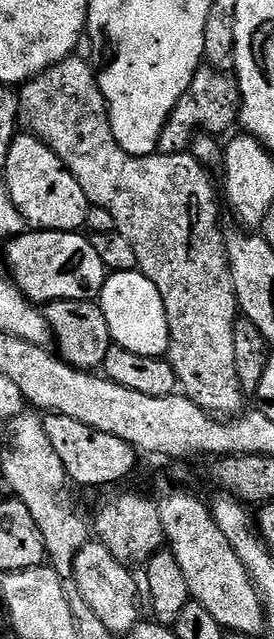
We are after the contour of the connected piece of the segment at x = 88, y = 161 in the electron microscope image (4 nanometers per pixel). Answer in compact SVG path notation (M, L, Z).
M71 57L66 59L63 63L58 63L55 67L42 71L37 78L30 80L30 82L21 84L18 101L21 126L29 134L36 136L40 141L44 141L44 145L48 145L48 149L52 149L52 153L56 153L56 157L60 157L60 161L64 161L64 165L70 170L72 177L76 177L76 181L80 181L80 189L84 189L88 201L93 206L106 209L108 213L112 213L112 218L117 227L117 234L124 236L132 245L132 249L136 253L138 271L142 272L144 277L148 277L148 280L152 281L153 285L156 285L160 297L163 298L164 310L167 313L168 327L170 329L168 361L174 366L174 372L178 378L178 386L184 392L186 398L191 399L200 409L204 409L208 415L215 417L237 416L243 410L241 407L242 398L244 398L240 377L236 373L236 341L234 340L234 326L238 318L240 318L240 312L236 289L232 285L230 262L226 256L224 230L222 231L222 223L218 220L218 199L220 203L220 195L219 192L218 195L214 192L214 183L210 180L213 179L211 172L207 171L189 153L162 155L161 157L139 157L130 155L124 149L120 149L120 145L110 128L110 116L106 106L106 98L102 92L102 87L98 84L98 75L84 60L78 58Z

